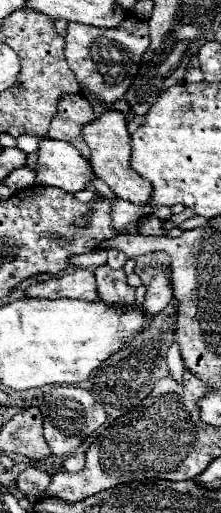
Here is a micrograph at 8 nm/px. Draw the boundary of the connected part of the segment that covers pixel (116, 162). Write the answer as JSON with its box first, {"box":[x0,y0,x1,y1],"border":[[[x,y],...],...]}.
{"box":[82,110,152,202],"border":[[[106,110],[102,112],[98,118],[94,118],[92,122],[82,126],[82,138],[90,148],[90,166],[94,170],[94,174],[98,178],[102,178],[110,190],[128,200],[128,202],[146,202],[150,196],[152,186],[148,184],[148,180],[144,180],[138,172],[134,172],[130,168],[130,134],[126,130],[126,116],[120,110]]]}

